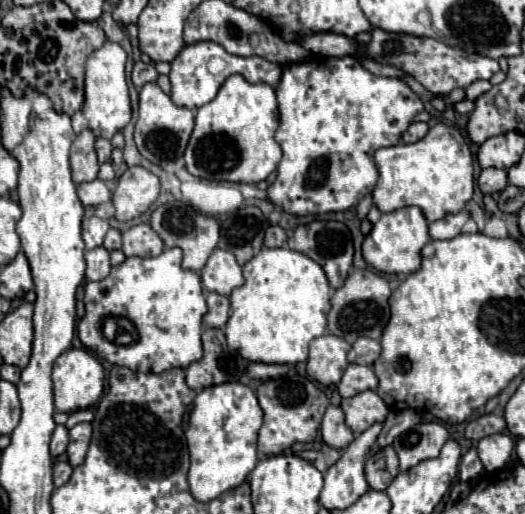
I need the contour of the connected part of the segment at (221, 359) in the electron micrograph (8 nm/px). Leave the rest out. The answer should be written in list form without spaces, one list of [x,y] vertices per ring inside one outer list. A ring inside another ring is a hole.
[[[206,328],[202,334],[204,356],[200,362],[192,362],[186,368],[186,384],[200,392],[212,384],[240,382],[246,374],[248,362],[232,352],[226,344],[226,336],[220,328]]]

